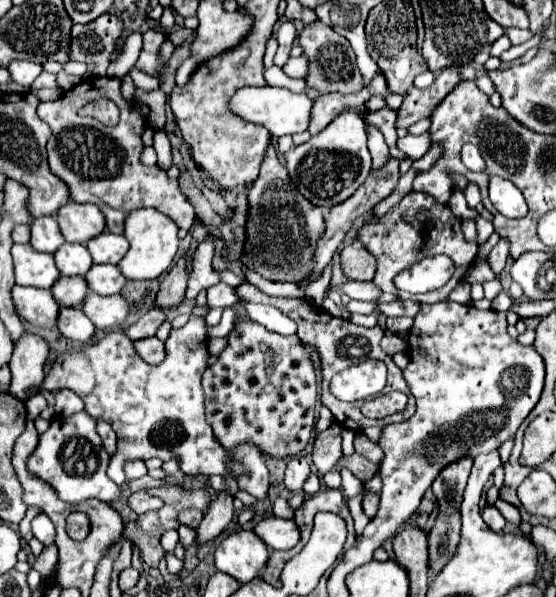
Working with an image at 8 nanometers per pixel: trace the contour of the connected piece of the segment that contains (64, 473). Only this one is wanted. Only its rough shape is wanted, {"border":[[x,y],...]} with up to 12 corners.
{"border":[[86,412],[56,416],[28,472],[64,502],[120,500]]}

